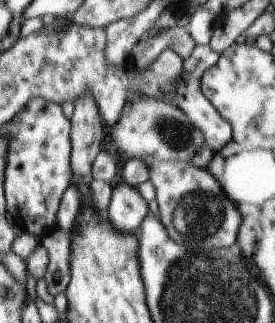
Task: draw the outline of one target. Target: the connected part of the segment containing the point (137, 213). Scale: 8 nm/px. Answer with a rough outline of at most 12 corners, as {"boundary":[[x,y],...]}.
{"boundary":[[115,182],[108,208],[118,232],[137,234],[147,204],[134,186]]}

